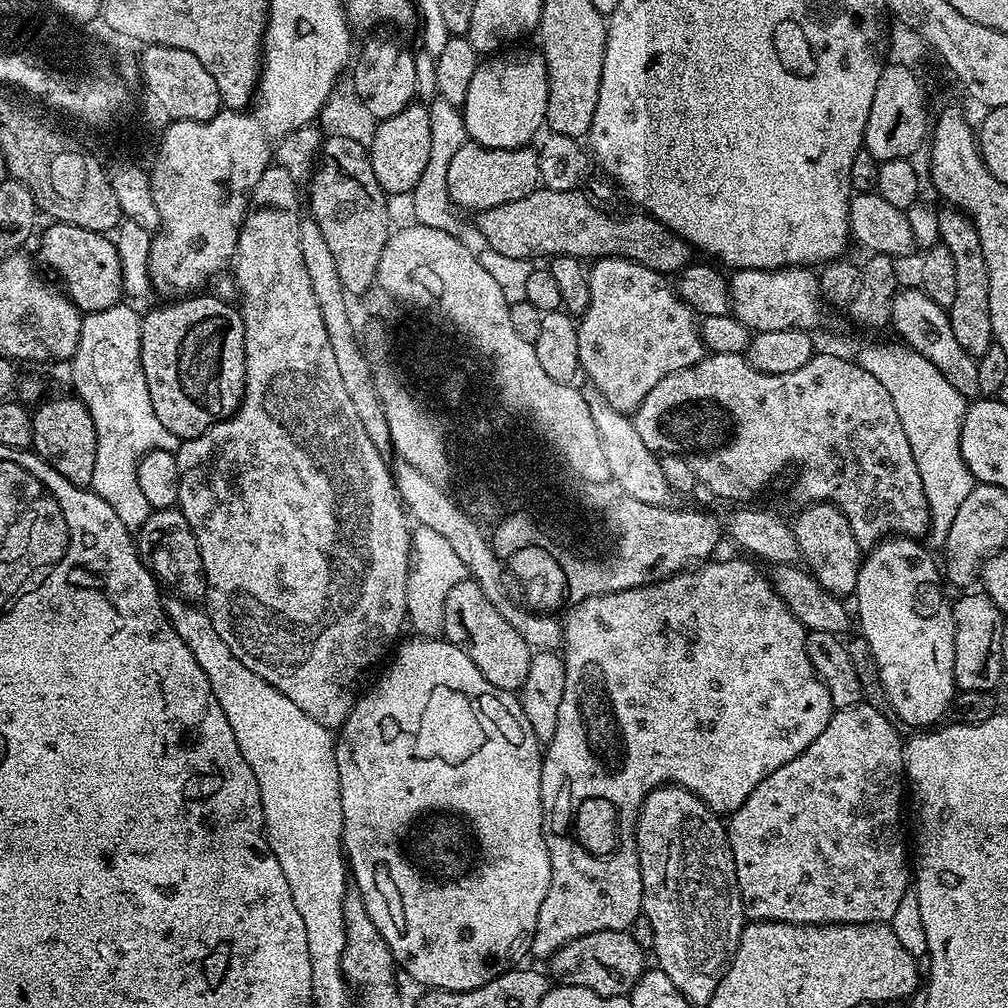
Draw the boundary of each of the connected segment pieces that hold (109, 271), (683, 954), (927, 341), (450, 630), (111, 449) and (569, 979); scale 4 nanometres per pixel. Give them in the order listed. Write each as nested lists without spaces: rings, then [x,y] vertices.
[[[52,222],[49,225],[40,240],[39,263],[56,271],[55,279],[81,313],[110,310],[110,306],[121,303],[125,295],[124,263],[120,260],[115,239],[73,224]]]
[[[666,784],[654,789],[648,797],[645,798],[644,804],[640,808],[640,816],[636,820],[636,853],[640,859],[640,873],[642,874],[642,890],[644,891],[644,907],[642,916],[650,920],[654,932],[654,944],[651,951],[656,954],[655,963],[682,990],[684,997],[694,1006],[707,1006],[710,998],[714,998],[714,990],[718,990],[718,982],[726,974],[728,964],[734,957],[740,945],[740,935],[746,923],[744,907],[740,901],[740,891],[738,890],[738,878],[734,870],[734,854],[728,845],[725,825],[720,824],[721,817],[707,808],[692,792],[686,791],[674,784]]]
[[[913,286],[913,288],[906,289],[905,292],[904,289],[897,291],[895,298],[892,299],[890,328],[901,336],[899,339],[913,352],[922,354],[922,358],[934,362],[934,366],[938,366],[941,374],[955,388],[963,389],[964,380],[975,381],[978,374],[977,357],[966,354],[966,350],[962,350],[962,346],[958,346],[958,338],[954,338],[954,330],[950,326],[946,308],[934,302],[919,287]]]
[[[469,578],[458,582],[458,586],[454,586],[454,590],[450,590],[450,594],[446,594],[442,636],[454,646],[458,646],[458,650],[462,650],[466,654],[466,658],[470,658],[470,662],[474,662],[474,666],[478,666],[478,670],[482,670],[482,678],[486,678],[486,682],[507,692],[519,693],[520,687],[526,682],[526,674],[530,671],[530,662],[534,655],[533,649],[529,648],[528,643],[522,638],[522,634],[518,634],[518,630],[514,630],[514,626],[510,626],[510,622],[506,622],[506,618],[502,618],[502,614],[498,614],[498,610],[494,610],[494,605],[486,598],[486,594],[482,594],[482,586],[478,586],[476,580]]]
[[[96,412],[94,426],[98,434],[98,458],[94,458],[94,478],[90,487],[102,499],[110,502],[110,506],[114,506],[118,518],[122,518],[122,522],[128,529],[138,530],[153,512],[150,502],[146,500],[146,494],[142,494],[142,486],[138,484],[138,461],[141,456],[154,451],[155,448],[175,452],[182,441],[176,436],[168,436],[168,432],[164,432],[164,428],[160,428],[160,424],[156,424],[156,420],[148,420],[148,416],[132,416],[132,420],[120,420],[120,432],[116,432],[116,420],[104,420],[104,416],[100,416],[100,412]]]
[[[602,930],[598,934],[586,934],[582,938],[574,938],[574,942],[566,942],[566,946],[550,957],[546,968],[549,968],[551,979],[561,984],[582,986],[603,996],[628,996],[646,971],[644,956],[646,949],[638,946],[631,931]]]

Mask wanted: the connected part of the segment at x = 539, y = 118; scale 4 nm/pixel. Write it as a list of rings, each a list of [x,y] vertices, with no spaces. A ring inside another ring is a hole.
[[[504,50],[481,59],[474,78],[470,78],[462,113],[471,143],[502,150],[522,148],[531,145],[532,139],[539,137],[545,127],[548,70],[543,51],[512,51],[516,50]]]

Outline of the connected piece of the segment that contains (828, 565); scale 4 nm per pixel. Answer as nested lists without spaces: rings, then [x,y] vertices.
[[[812,502],[796,516],[794,529],[800,555],[808,563],[806,568],[814,579],[831,595],[839,598],[851,597],[856,590],[858,570],[862,563],[862,550],[850,530],[850,522],[835,504],[827,502]]]

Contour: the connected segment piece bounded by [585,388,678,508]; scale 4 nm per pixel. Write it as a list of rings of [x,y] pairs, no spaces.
[[[589,389],[585,396],[594,424],[597,427],[598,439],[609,465],[611,481],[617,484],[619,492],[625,499],[644,502],[659,508],[673,507],[678,494],[663,477],[659,457],[646,446],[639,437],[635,423],[625,414],[614,410],[596,389]]]

